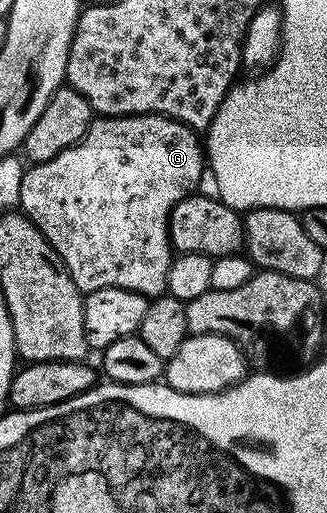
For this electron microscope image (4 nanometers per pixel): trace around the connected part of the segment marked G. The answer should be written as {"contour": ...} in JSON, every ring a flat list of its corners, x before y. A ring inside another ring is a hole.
{"contour":[[140,113,127,117,98,117,91,120,88,131,72,147,60,151,47,161,31,164,22,174,18,205,21,212,46,236,46,242,58,252,58,257,72,275,76,287,83,295,92,291,100,291,104,287,120,287,128,291,143,293,147,299,160,297,166,293,166,280,172,260,172,246,170,244,170,212,186,197,191,196,198,188,198,180,204,166,204,145,199,134,189,129,171,117,159,113]]}

